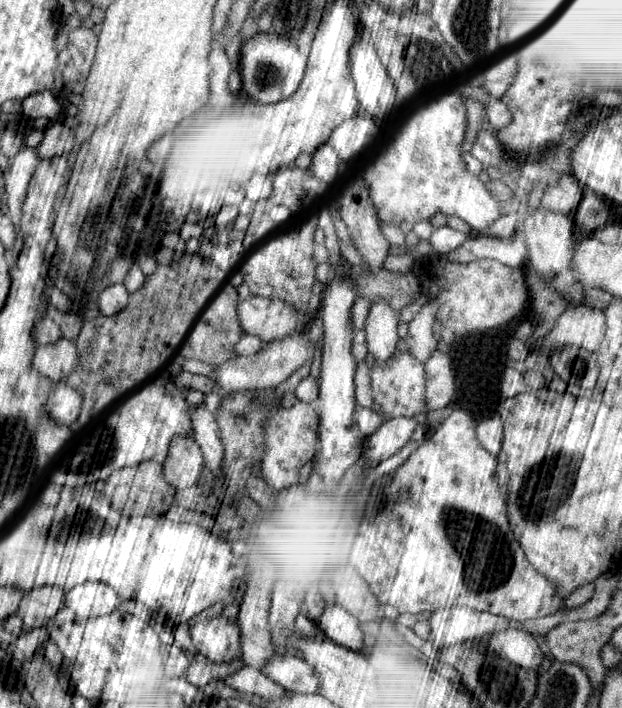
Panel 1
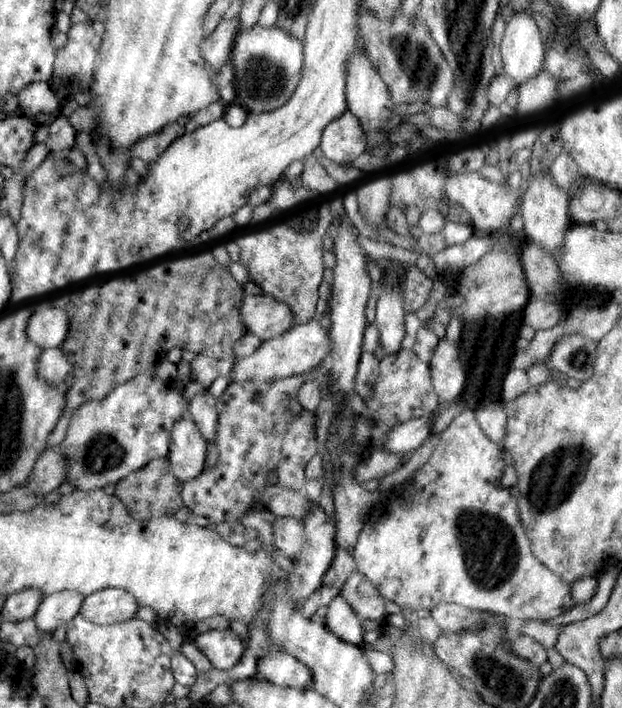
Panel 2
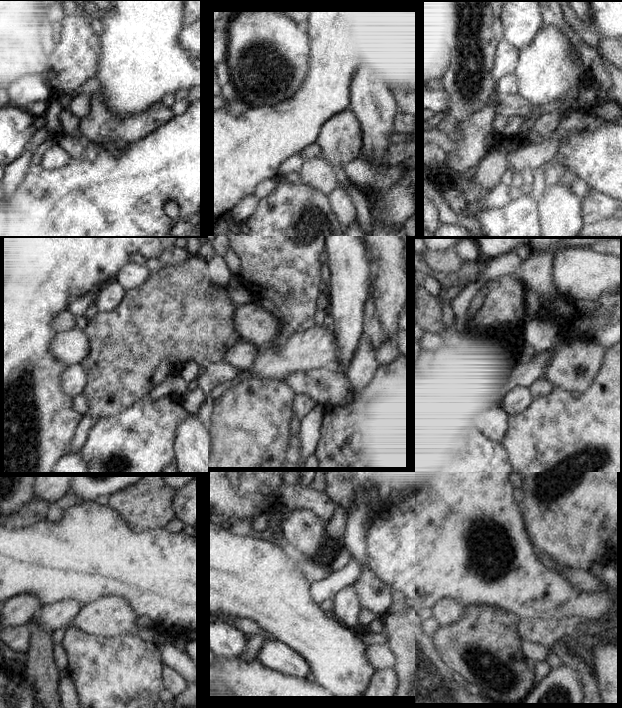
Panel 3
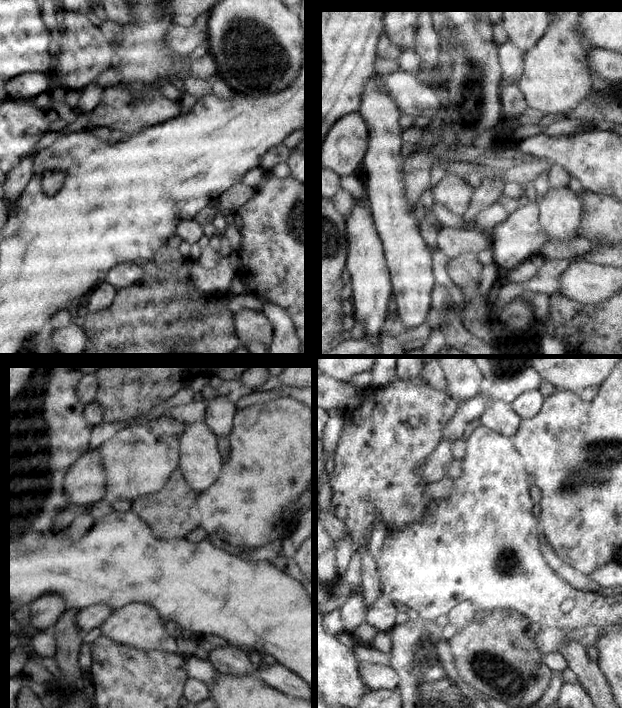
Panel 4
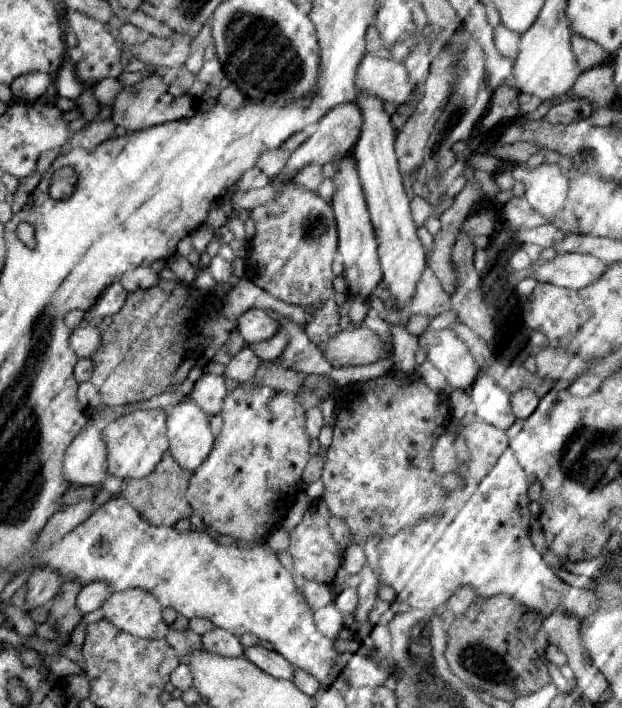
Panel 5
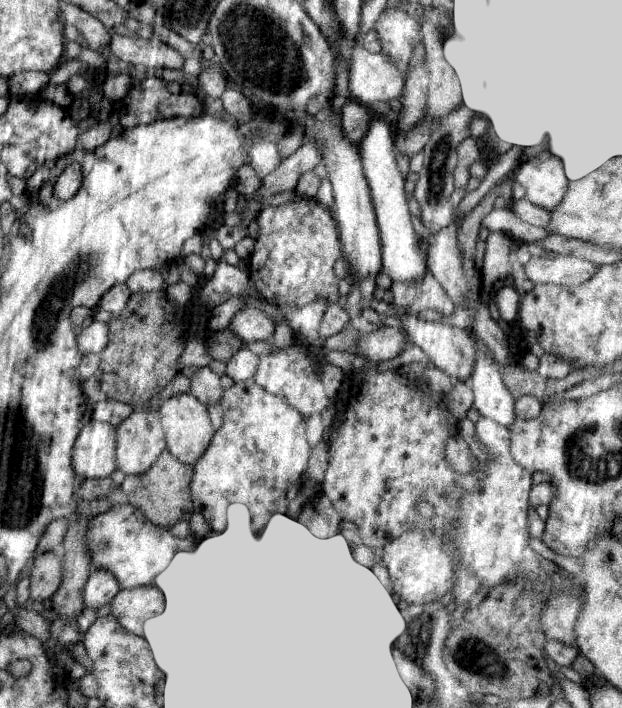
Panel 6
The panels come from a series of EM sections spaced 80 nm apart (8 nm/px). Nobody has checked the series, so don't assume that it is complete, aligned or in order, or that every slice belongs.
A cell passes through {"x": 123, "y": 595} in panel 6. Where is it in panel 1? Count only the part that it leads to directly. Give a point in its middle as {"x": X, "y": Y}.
{"x": 90, "y": 600}

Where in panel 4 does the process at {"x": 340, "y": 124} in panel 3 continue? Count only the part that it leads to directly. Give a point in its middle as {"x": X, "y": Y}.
{"x": 343, "y": 151}

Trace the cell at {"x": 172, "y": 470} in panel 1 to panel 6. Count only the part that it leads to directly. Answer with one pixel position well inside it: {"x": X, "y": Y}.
{"x": 186, "y": 421}

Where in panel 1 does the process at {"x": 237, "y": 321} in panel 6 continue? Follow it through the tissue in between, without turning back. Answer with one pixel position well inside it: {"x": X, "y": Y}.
{"x": 270, "y": 320}

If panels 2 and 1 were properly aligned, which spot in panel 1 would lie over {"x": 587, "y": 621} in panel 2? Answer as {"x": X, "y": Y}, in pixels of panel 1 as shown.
{"x": 586, "y": 622}

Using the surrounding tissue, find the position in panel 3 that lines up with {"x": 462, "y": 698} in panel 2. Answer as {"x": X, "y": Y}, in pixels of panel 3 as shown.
{"x": 458, "y": 696}

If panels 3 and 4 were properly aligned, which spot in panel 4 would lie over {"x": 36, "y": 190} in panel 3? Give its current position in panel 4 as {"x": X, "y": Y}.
{"x": 37, "y": 188}

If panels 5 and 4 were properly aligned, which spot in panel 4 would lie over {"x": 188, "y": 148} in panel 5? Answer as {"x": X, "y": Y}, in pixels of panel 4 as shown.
{"x": 181, "y": 146}

